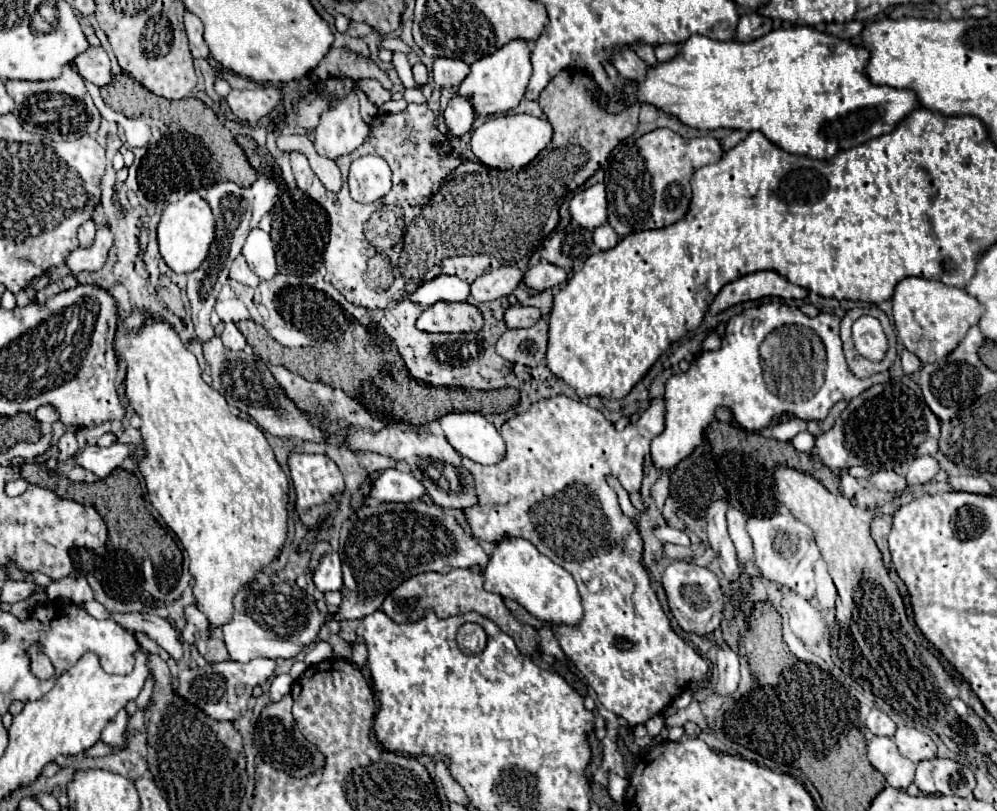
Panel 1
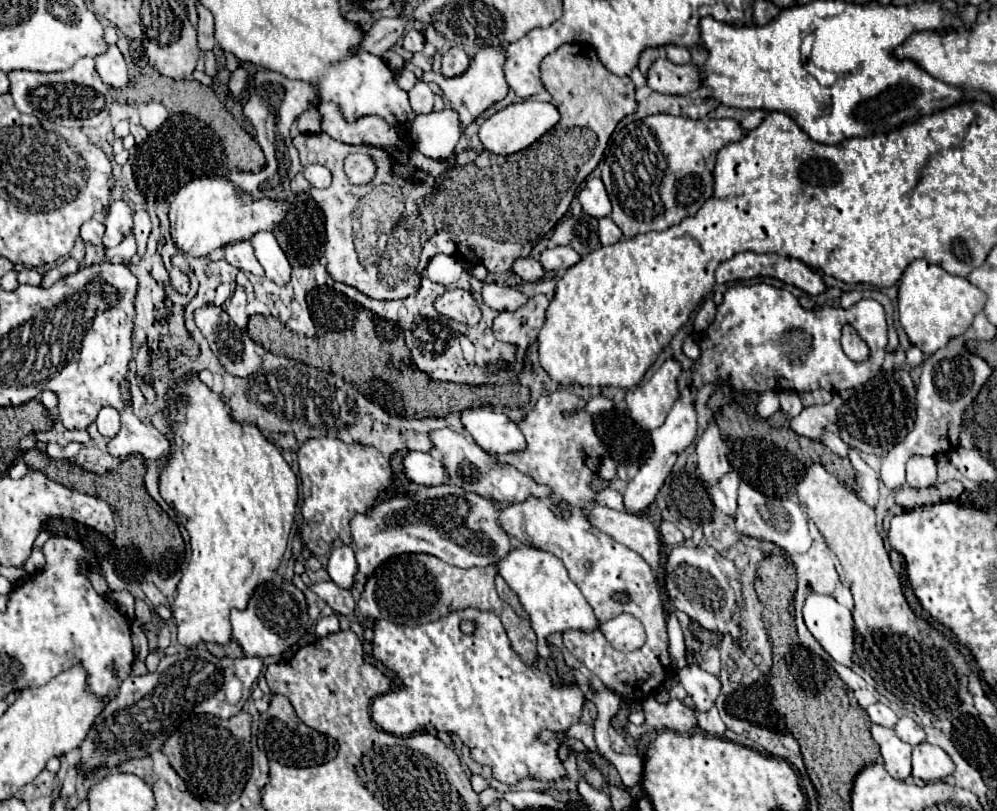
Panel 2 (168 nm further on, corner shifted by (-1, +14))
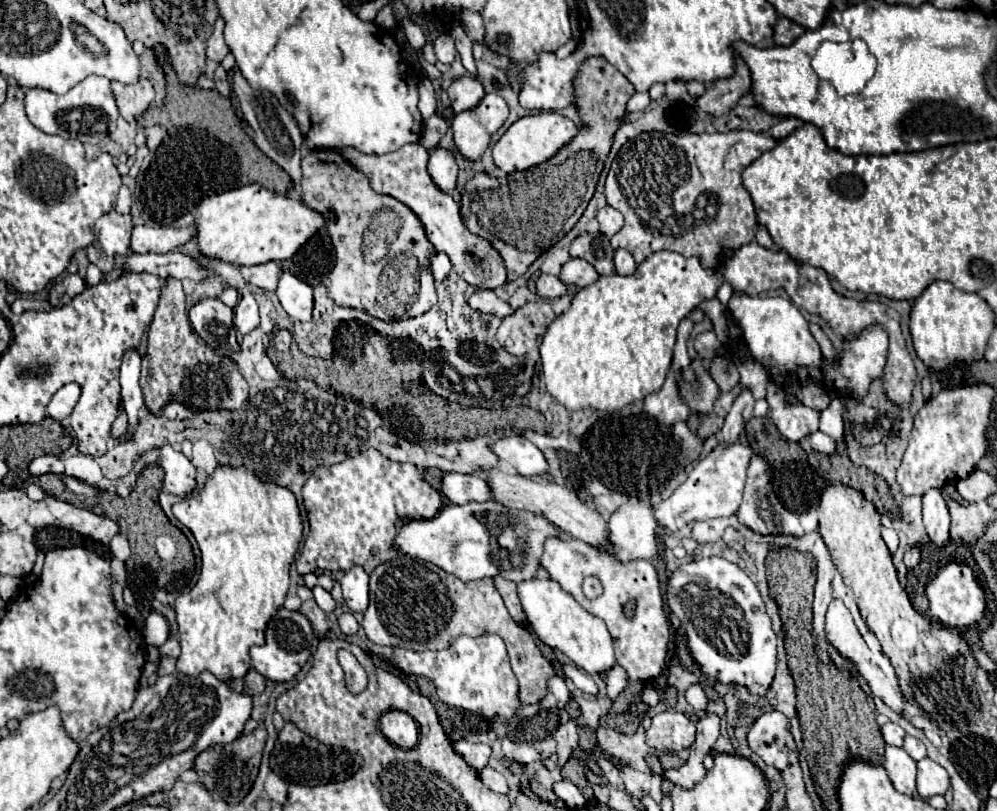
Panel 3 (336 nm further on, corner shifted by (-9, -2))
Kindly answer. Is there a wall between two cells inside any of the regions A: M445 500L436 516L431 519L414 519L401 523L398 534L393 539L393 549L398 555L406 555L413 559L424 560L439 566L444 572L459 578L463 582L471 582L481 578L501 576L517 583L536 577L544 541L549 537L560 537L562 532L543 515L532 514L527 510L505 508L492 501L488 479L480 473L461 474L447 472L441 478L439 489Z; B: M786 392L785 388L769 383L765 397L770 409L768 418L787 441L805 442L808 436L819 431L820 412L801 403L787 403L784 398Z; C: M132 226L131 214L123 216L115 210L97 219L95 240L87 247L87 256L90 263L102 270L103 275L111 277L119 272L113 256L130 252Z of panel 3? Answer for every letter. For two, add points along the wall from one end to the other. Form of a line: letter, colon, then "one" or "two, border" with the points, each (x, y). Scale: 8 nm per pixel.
A: two, border (491, 501), (466, 501), (461, 504), (445, 502)
B: one
C: one

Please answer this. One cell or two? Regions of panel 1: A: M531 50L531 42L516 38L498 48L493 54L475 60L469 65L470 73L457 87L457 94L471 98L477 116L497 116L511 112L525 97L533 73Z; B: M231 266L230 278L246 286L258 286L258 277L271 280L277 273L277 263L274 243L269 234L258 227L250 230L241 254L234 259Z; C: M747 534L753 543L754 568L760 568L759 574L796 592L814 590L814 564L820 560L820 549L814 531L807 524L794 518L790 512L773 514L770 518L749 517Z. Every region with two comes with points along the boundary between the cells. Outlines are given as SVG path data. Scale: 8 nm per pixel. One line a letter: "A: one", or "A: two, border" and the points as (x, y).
A: one
B: two, border (241, 252), (247, 265), (259, 276)
C: one

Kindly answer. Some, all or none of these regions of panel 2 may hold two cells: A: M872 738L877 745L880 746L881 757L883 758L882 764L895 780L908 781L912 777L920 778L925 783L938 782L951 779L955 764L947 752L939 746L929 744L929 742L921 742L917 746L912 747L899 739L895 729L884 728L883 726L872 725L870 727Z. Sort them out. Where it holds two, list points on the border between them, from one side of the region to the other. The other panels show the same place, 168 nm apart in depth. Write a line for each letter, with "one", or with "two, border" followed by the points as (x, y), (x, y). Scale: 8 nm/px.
A: two, border (912, 747), (910, 771), (912, 776)

